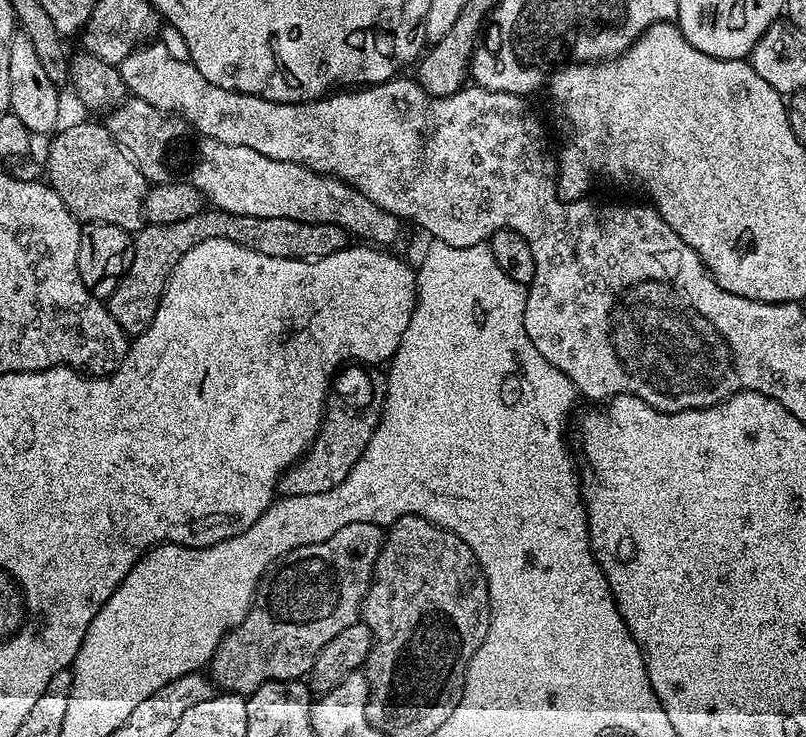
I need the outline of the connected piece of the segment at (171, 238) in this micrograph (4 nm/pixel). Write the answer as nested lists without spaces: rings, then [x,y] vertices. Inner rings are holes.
[[[213,207],[182,222],[145,223],[144,227],[135,233],[132,258],[124,270],[124,277],[106,301],[108,312],[114,322],[118,322],[125,336],[135,338],[142,335],[146,326],[150,326],[166,282],[178,266],[182,254],[198,246],[198,242],[206,242],[206,238],[226,238],[238,246],[258,250],[258,254],[266,254],[270,258],[310,261],[334,254],[350,244],[349,233],[333,224],[307,224],[290,218],[254,218],[250,214],[230,214],[223,212],[221,208]]]

